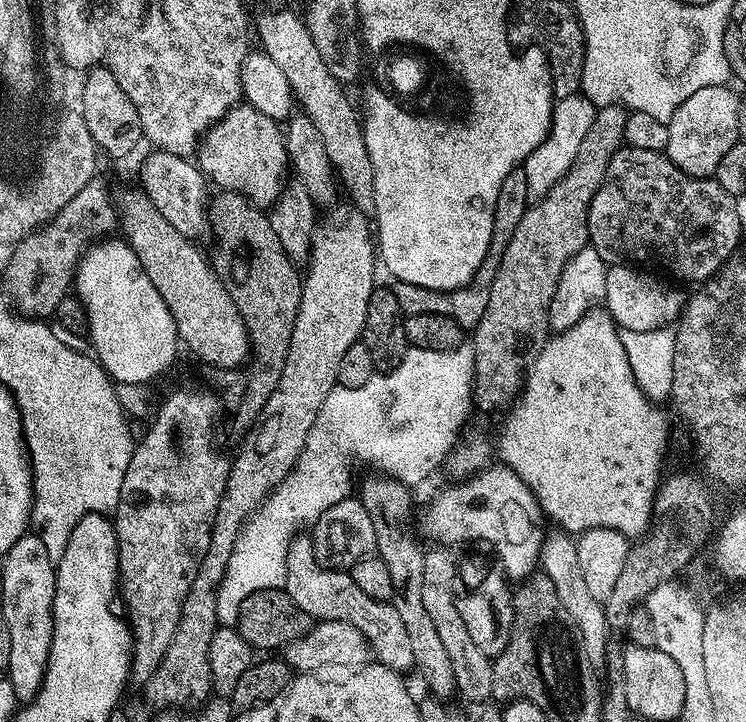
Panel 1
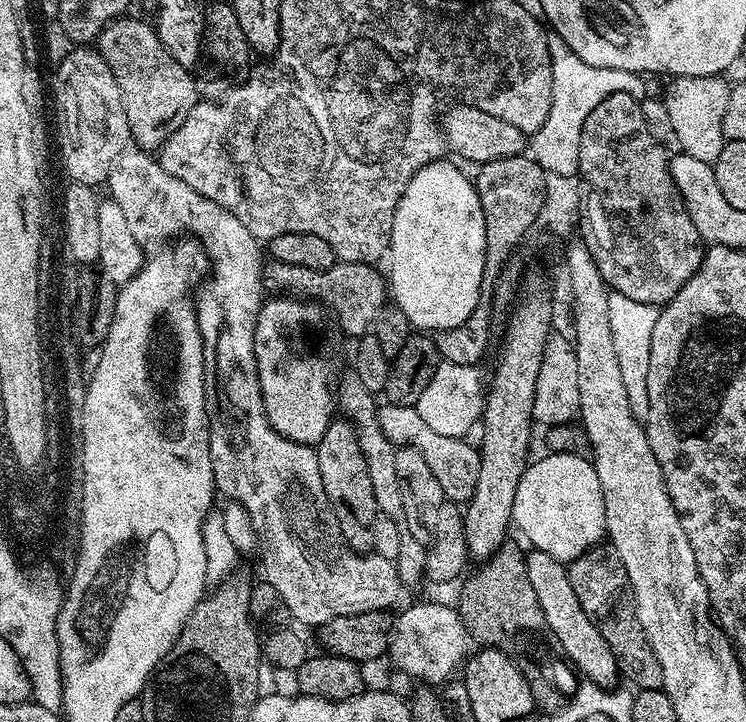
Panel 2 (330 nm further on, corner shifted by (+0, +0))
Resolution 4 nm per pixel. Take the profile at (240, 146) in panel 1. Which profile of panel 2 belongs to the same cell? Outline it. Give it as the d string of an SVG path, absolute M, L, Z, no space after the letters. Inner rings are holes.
M125 14L119 20L112 20L100 31L94 44L100 57L110 66L114 74L114 82L118 82L118 90L122 94L122 106L126 110L126 122L130 126L130 134L135 147L140 150L156 150L167 140L168 135L182 122L186 122L186 114L198 103L196 96L196 80L191 71L179 65L167 52L166 46L159 40L159 34L151 23L144 20L131 20Z

